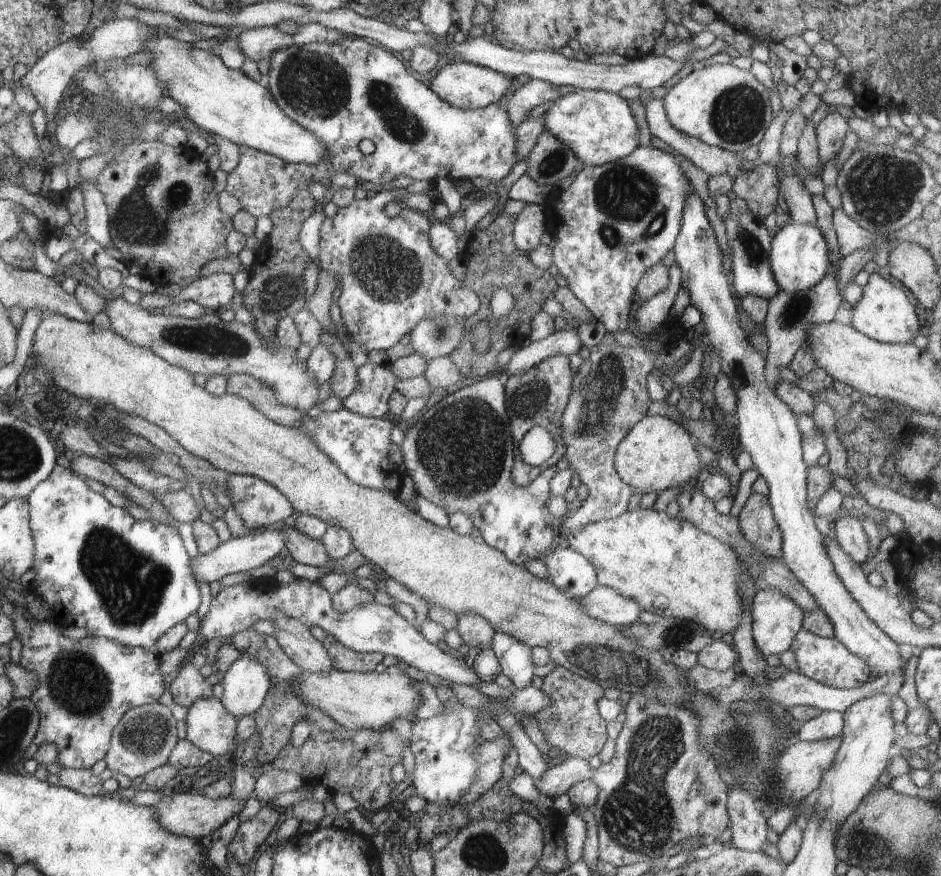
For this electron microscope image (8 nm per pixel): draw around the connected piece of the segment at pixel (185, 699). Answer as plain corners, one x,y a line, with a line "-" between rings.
190,661
180,665
176,679
170,684
174,704
191,707
199,698
213,697
212,685
206,681

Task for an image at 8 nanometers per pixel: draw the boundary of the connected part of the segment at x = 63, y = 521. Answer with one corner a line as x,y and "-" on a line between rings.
64,462
56,466
51,476
40,484
27,499
30,503
30,525
34,531
35,541
35,564
32,569
36,572
32,586
29,588
38,599
43,599
49,605
52,612
52,619
56,623
65,626
87,628
95,637
106,637
113,641
122,643
129,647
142,647
155,650
156,641
170,630
172,626
184,622
188,616
196,613
200,606
200,590
198,590
198,581
191,571
191,560
182,544
182,538
178,534
177,527
171,527
166,523
159,523
146,517
144,520
134,520
126,509
116,508
104,497
100,496
99,491
92,492
86,480
74,476
70,467

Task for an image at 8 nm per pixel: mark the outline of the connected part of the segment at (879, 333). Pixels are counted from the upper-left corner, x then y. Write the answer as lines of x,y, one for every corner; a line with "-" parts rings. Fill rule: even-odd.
884,272
870,274
867,284
863,286
862,298
849,309
850,325
868,338
883,343
912,343
921,331
920,320
916,317
916,310
906,297
906,292
901,286
892,284

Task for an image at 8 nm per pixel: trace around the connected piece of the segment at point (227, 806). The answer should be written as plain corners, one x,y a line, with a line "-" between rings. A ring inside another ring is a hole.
166,790
159,803
152,808
157,812
157,819
165,829
177,835
200,839
220,828
232,816
240,814
246,801
246,799
236,799
232,795
226,798
213,799
206,795
197,795
195,792
189,790
184,790
183,792

